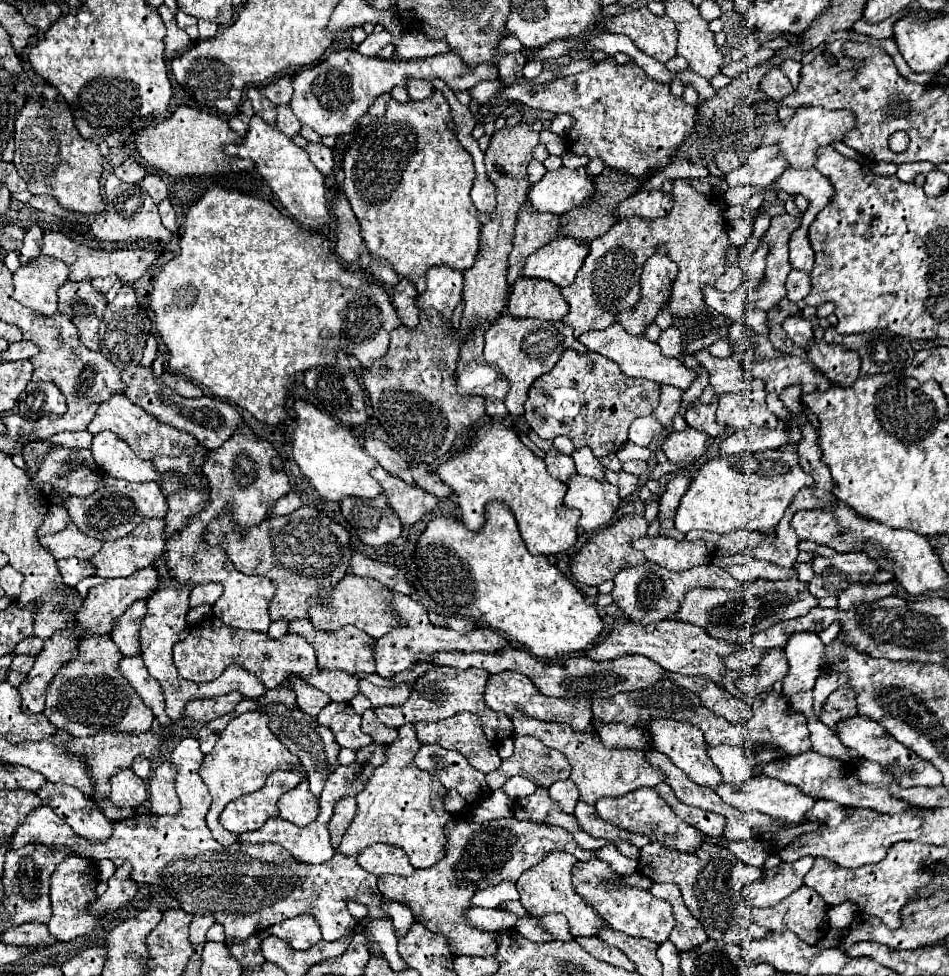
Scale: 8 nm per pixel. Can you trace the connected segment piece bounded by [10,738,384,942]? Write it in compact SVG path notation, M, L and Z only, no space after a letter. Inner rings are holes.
M196 738L180 740L170 754L170 762L178 768L176 790L182 802L180 812L174 816L130 816L114 822L114 830L108 840L90 842L72 832L72 828L66 826L66 822L62 822L52 808L40 806L30 812L26 822L16 830L10 848L20 848L34 842L50 848L66 846L72 852L92 860L108 858L116 866L130 860L134 868L132 878L136 878L136 882L162 886L180 902L182 910L196 914L200 912L200 906L210 906L208 910L216 922L226 928L226 942L232 942L234 938L244 940L254 932L266 930L270 922L282 922L300 914L314 914L318 918L324 940L336 942L344 936L352 936L358 920L348 912L346 900L354 898L362 904L370 904L370 898L384 898L376 886L378 878L366 872L356 862L356 856L344 856L340 850L336 850L330 862L306 866L306 862L298 862L282 846L254 846L242 842L222 846L216 842L206 826L205 818L212 798L206 784L198 776L202 758L204 754Z

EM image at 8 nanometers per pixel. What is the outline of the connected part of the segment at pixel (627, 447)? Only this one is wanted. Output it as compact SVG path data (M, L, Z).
M632 442L622 444L622 448L616 454L618 454L620 462L626 462L626 460L644 460L644 462L650 462L652 460L652 452L648 448L636 446Z

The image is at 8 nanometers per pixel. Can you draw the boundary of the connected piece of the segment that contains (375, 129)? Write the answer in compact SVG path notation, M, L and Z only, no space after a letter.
M434 90L426 100L408 100L404 104L390 98L384 116L354 132L354 140L342 160L346 176L342 188L358 218L366 248L376 258L386 258L400 276L410 278L420 294L426 290L428 268L448 264L454 270L468 270L480 246L480 214L470 200L476 178L474 162L450 130L450 122L450 104L440 90Z

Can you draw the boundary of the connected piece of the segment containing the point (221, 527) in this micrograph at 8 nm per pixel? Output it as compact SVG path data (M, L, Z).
M302 506L288 516L266 518L248 530L240 530L232 522L232 512L226 508L222 516L208 524L204 536L209 544L226 550L236 570L262 574L274 582L276 596L270 602L272 620L310 620L310 598L316 598L320 590L330 592L348 574L352 560L350 534L324 512L310 506Z

